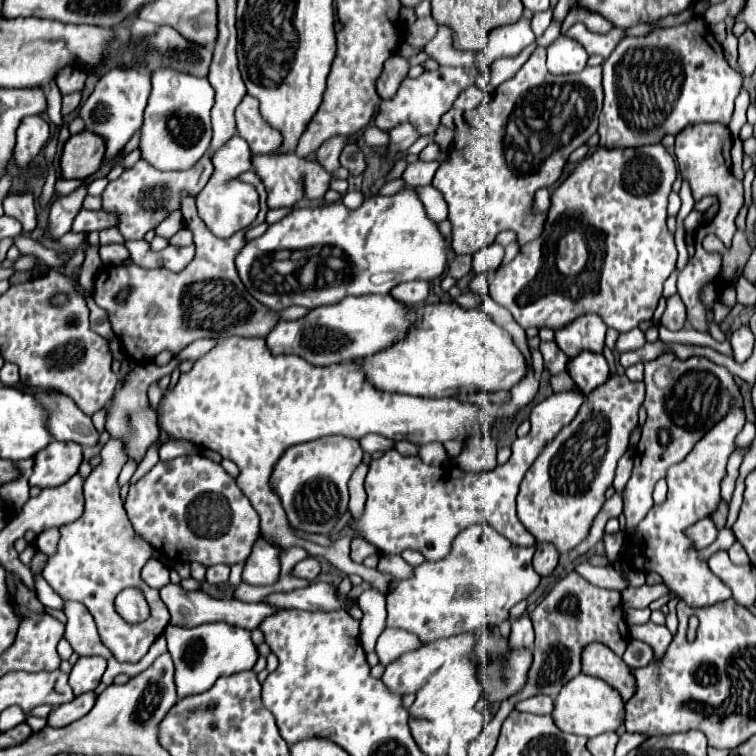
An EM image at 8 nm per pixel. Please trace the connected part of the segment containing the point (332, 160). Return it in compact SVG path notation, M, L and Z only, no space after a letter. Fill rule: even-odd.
M333 136L325 140L325 144L321 144L321 148L317 150L317 156L319 156L317 160L329 174L333 174L341 166L339 156L347 144L349 144L349 136Z

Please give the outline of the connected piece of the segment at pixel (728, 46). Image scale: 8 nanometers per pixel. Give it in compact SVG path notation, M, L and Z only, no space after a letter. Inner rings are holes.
M727 18L725 20L725 24L727 24L727 40L723 42L723 50L725 50L725 58L729 60L729 64L731 64L731 68L736 70L739 74L740 68L739 64L737 64L737 56L738 54L738 39L731 34L731 28L733 28L733 20L731 18Z

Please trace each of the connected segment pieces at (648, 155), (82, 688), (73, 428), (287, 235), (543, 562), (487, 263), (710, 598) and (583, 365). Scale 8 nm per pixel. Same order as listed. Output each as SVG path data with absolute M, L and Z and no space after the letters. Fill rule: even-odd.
M663 144L641 146L641 148L599 148L595 154L581 160L577 164L575 172L553 192L551 208L549 208L549 220L545 224L545 232L541 234L541 238L537 238L533 244L521 246L517 258L513 262L509 262L507 266L499 268L495 274L487 274L491 300L497 302L499 306L507 308L521 328L529 328L529 326L543 328L543 326L547 326L547 328L555 330L555 328L561 328L561 326L569 324L575 316L585 314L585 312L601 314L605 324L609 328L615 328L617 332L629 332L629 330L637 328L637 324L641 320L647 320L647 318L653 316L653 310L657 308L657 302L659 302L661 292L663 292L663 284L669 278L669 274L673 272L675 262L677 262L677 248L675 248L673 236L667 230L667 198L671 194L671 184L675 182L675 178L677 178L677 166L675 166L671 154L665 150Z
M81 656L75 662L71 676L69 676L69 684L75 692L75 696L95 690L101 682L105 668L107 668L105 658L101 658L101 656Z
M69 396L65 400L51 400L49 408L53 408L49 430L55 440L77 442L81 446L95 446L99 442L99 432L91 416L85 416Z
M405 186L393 196L365 199L357 210L349 210L343 202L321 208L295 208L283 220L271 224L263 236L247 242L235 258L235 266L253 298L269 308L283 310L293 304L315 308L337 304L347 296L389 294L391 288L409 280L431 282L447 274L449 254L449 240L439 232L437 222L427 216L417 190Z
M541 542L535 546L535 556L533 556L533 568L541 574L541 576L549 576L553 572L553 568L557 566L559 560L559 552L557 548L553 548L553 544Z
M489 244L489 248L481 248L473 256L473 272L475 274L487 274L489 270L497 270L503 260L503 246L501 244Z
M731 406L727 416L717 422L703 436L703 440L697 442L689 456L667 470L667 500L647 512L647 516L637 524L637 530L629 534L625 544L625 558L635 570L643 574L657 572L663 578L663 584L667 584L673 594L679 594L689 606L713 606L733 596L731 588L711 572L705 560L699 558L699 550L693 548L693 542L685 534L685 530L695 522L713 516L713 512L719 508L721 480L727 476L727 460L737 448L735 438L743 430L743 424L745 410L739 406Z
M581 352L575 358L569 358L567 374L577 382L583 394L589 394L609 378L609 366L603 354Z

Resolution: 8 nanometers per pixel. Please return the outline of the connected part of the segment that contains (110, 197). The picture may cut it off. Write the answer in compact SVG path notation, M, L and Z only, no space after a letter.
M203 156L193 168L185 172L175 172L175 170L161 172L145 164L145 160L139 160L131 170L125 170L115 182L109 182L109 186L101 196L103 210L119 218L117 228L125 240L143 240L143 236L149 230L157 228L171 212L181 210L183 194L197 198L199 192L205 188L211 172L213 172L213 164L207 156Z

